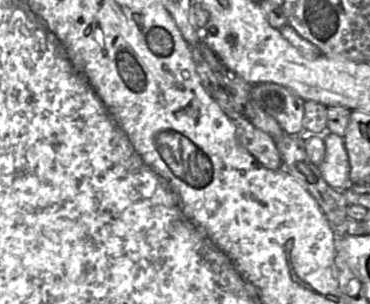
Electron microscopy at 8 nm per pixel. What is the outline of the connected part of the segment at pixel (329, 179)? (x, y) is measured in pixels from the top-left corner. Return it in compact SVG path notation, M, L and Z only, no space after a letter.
M327 131L323 134L325 158L319 170L329 186L345 191L353 185L350 182L350 165L343 137Z

